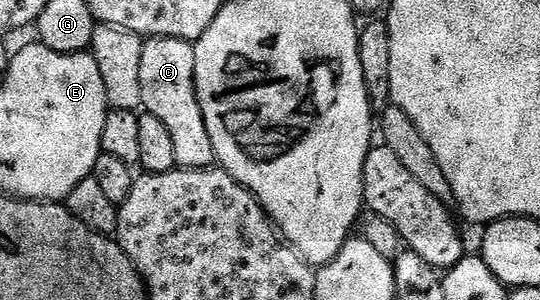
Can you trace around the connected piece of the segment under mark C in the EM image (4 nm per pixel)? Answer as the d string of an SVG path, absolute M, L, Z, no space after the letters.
M172 37L144 40L141 51L141 106L169 130L178 168L209 169L216 164L213 143L209 140L209 130L205 128L205 115L201 115L201 103L195 90L195 46L192 42Z

